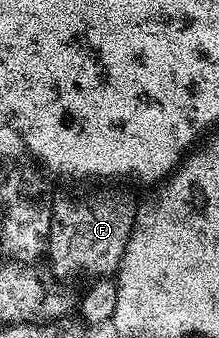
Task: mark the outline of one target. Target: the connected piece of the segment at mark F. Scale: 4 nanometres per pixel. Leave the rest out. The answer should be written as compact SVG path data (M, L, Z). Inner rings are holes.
M103 190L84 198L56 197L45 251L52 272L59 278L75 278L78 274L114 275L135 227L136 209L137 198L127 190Z

